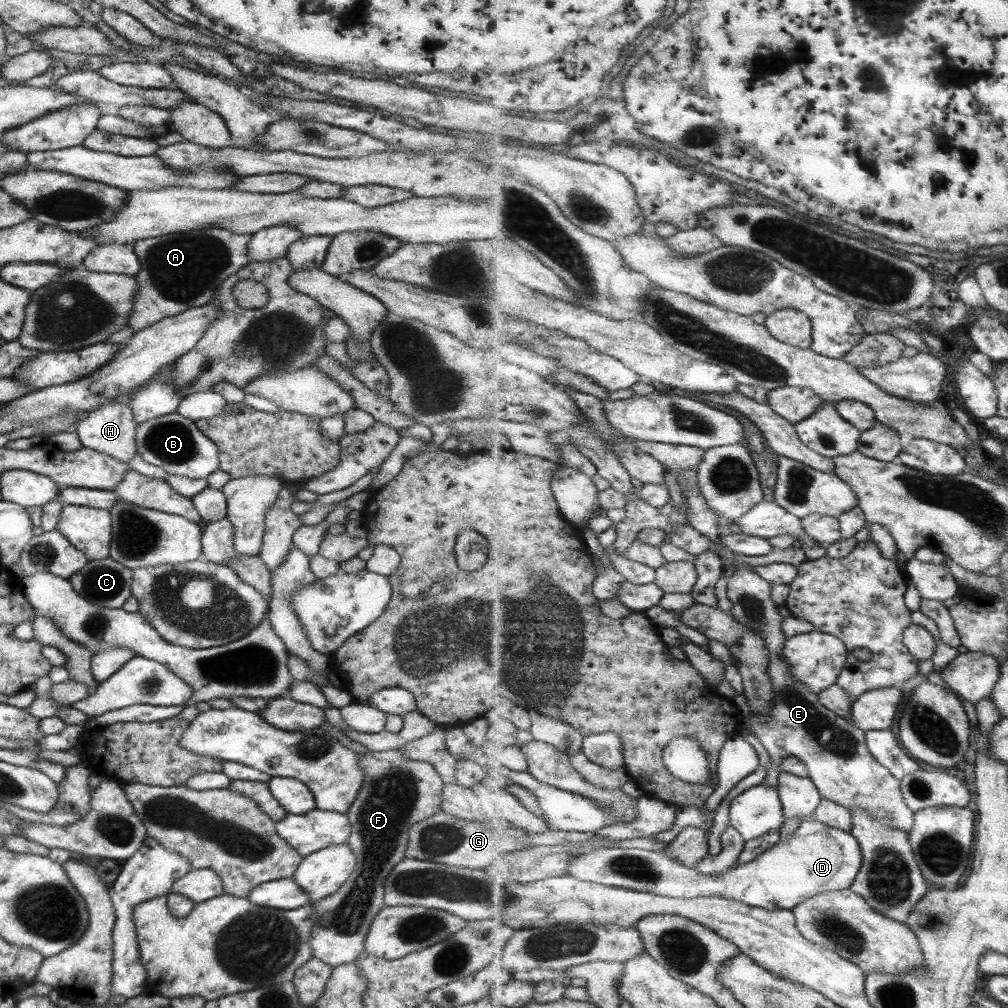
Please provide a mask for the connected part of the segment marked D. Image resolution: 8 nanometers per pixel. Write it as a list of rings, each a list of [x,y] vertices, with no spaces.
[[[812,817],[801,822],[791,838],[785,838],[775,844],[770,850],[749,863],[743,863],[739,867],[728,868],[713,874],[702,874],[694,868],[683,866],[674,859],[661,852],[644,849],[603,848],[603,850],[591,850],[587,854],[581,854],[568,866],[567,872],[587,882],[598,882],[605,886],[617,886],[631,890],[647,891],[666,897],[695,898],[708,896],[724,896],[732,898],[749,906],[761,907],[767,910],[794,910],[794,908],[821,893],[833,890],[845,890],[851,888],[859,871],[862,869],[862,847],[858,838],[851,832],[831,828],[823,822],[817,822]]]

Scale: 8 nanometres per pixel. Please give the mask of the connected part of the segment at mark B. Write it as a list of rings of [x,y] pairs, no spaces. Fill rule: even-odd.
[[[176,411],[160,417],[150,418],[135,427],[136,452],[143,462],[158,466],[166,474],[206,479],[218,469],[218,450],[191,420],[179,416]]]

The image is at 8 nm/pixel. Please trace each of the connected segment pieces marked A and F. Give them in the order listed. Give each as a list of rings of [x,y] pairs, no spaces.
[[[209,227],[135,241],[132,247],[140,267],[134,277],[136,295],[130,300],[127,319],[131,333],[209,303],[218,285],[247,264],[246,244],[250,236]]]
[[[397,749],[357,753],[363,776],[361,788],[344,815],[349,822],[347,842],[356,864],[347,880],[333,894],[311,903],[315,925],[309,946],[313,958],[331,968],[349,964],[364,953],[364,940],[373,918],[383,906],[383,881],[407,848],[407,830],[439,812],[443,782],[427,762],[404,757]]]

